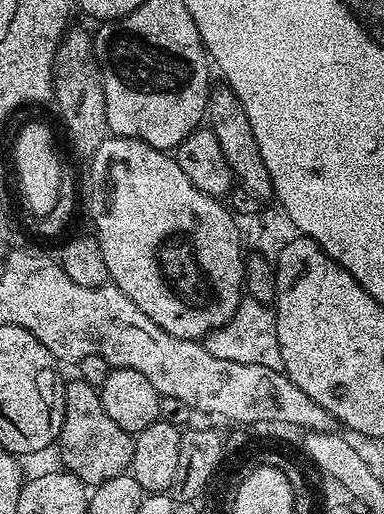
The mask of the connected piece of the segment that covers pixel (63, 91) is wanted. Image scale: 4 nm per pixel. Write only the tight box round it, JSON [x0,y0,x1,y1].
[52,26,110,158]

